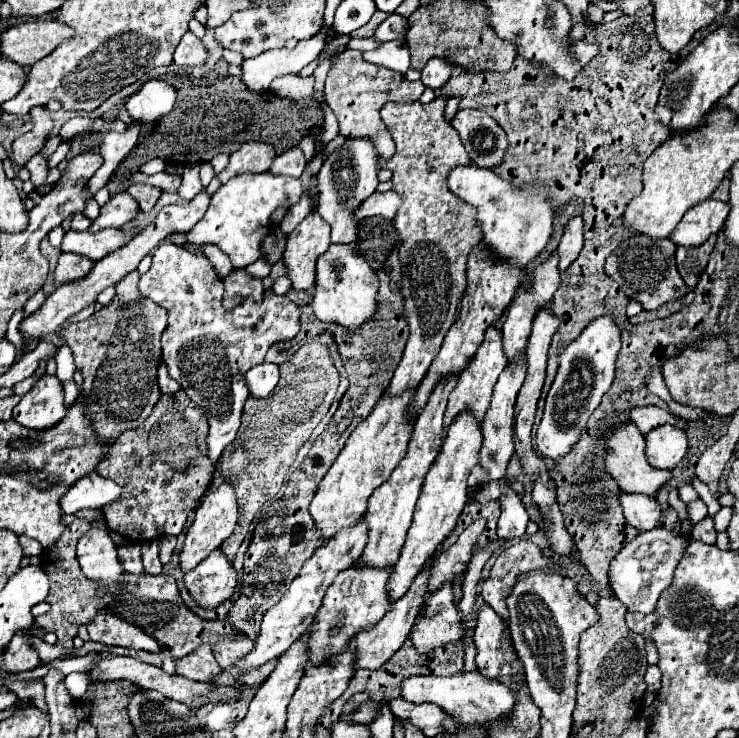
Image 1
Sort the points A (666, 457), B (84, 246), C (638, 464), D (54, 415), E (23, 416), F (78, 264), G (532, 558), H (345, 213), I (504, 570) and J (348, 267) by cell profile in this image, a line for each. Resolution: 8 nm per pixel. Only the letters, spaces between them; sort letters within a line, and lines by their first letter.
A
B
C
D E
F
G I
H
J

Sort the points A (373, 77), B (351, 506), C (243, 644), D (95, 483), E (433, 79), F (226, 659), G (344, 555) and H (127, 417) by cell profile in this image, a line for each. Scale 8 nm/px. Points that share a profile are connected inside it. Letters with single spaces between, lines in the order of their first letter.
A
B
C F
D
E
G
H

